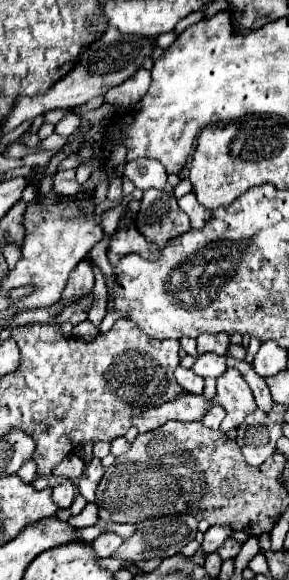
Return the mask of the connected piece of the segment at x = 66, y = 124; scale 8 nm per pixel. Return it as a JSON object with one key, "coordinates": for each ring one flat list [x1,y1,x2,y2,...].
{"coordinates":[[68,113,55,125,54,132,69,137,80,126,80,117,76,114]]}

